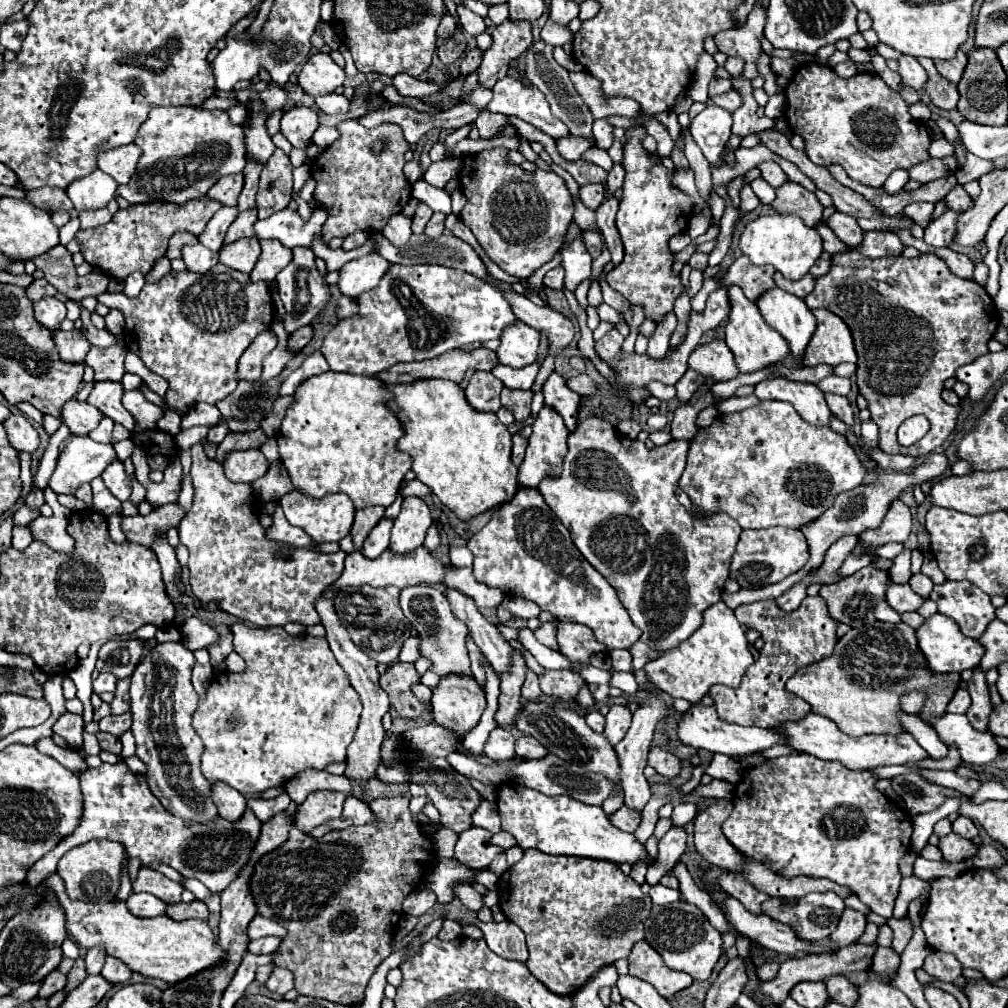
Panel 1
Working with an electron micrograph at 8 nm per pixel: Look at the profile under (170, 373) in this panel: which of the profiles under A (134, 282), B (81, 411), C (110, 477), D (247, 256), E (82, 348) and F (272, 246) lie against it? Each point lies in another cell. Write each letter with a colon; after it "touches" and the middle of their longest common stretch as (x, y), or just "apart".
A: touches (136, 295)
B: apart
C: apart
D: touches (233, 268)
E: apart
F: touches (257, 281)

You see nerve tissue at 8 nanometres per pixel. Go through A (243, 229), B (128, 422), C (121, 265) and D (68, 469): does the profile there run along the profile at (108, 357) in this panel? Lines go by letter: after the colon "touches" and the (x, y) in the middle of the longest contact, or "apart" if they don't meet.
A: apart
B: touches (108, 380)
C: apart
D: apart

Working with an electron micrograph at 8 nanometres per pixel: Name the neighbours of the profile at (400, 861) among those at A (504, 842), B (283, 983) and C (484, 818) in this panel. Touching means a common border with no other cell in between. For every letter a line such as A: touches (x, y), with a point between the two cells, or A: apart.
A: apart
B: touches (289, 971)
C: apart

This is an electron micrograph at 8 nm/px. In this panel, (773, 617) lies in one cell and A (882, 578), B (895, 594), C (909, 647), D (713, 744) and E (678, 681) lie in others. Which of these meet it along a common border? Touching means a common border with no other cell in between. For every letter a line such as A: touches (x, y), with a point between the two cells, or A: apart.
A: touches (827, 609)
B: apart
C: touches (803, 667)
D: touches (739, 724)
E: touches (731, 686)

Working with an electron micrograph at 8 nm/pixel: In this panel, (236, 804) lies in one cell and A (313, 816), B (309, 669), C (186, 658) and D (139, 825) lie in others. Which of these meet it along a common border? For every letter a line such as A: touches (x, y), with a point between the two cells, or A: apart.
A: apart
B: touches (232, 788)
C: touches (214, 801)
D: touches (233, 821)

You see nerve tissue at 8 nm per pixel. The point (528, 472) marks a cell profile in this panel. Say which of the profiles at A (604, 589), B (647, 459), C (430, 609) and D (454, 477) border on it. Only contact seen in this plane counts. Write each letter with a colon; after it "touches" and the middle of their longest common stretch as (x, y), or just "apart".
A: touches (527, 488)
B: touches (560, 465)
C: apart
D: touches (516, 477)

